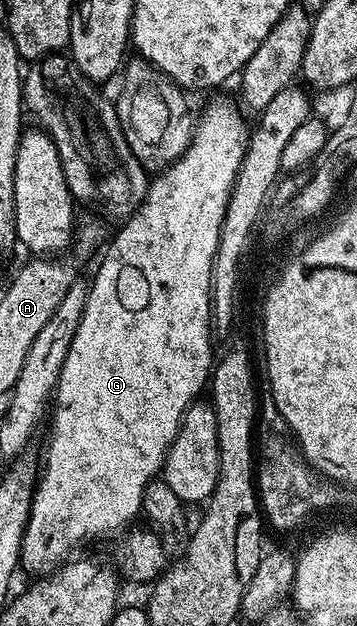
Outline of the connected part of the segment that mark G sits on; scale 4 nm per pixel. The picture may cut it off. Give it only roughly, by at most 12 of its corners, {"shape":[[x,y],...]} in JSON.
{"shape":[[212,98],[111,235],[20,566],[141,513],[214,370],[249,123]]}

